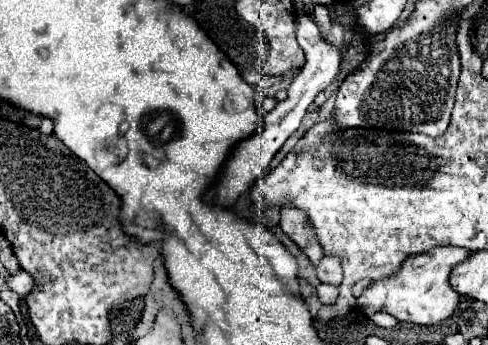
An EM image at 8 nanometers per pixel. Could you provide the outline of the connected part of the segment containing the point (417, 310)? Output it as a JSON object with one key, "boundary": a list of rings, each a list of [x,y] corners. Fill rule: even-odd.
{"boundary":[[[439,246],[435,250],[409,256],[409,260],[405,260],[397,276],[383,280],[383,282],[373,282],[357,298],[357,306],[367,316],[383,310],[401,322],[413,322],[421,326],[439,324],[447,320],[449,316],[453,316],[453,312],[457,310],[461,302],[461,294],[455,292],[449,284],[449,274],[457,264],[461,264],[461,260],[467,260],[467,258],[469,258],[469,250],[459,248],[459,246]]]}

